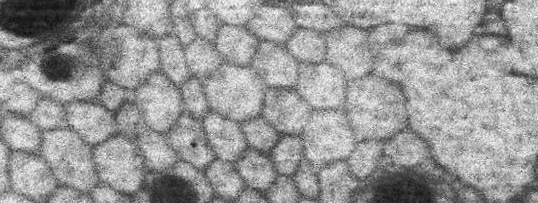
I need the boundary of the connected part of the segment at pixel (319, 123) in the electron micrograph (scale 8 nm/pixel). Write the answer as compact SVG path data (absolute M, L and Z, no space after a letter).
M313 110L301 138L303 156L309 158L315 168L323 168L323 164L333 160L345 160L355 146L343 110L341 114L321 114L321 110Z

